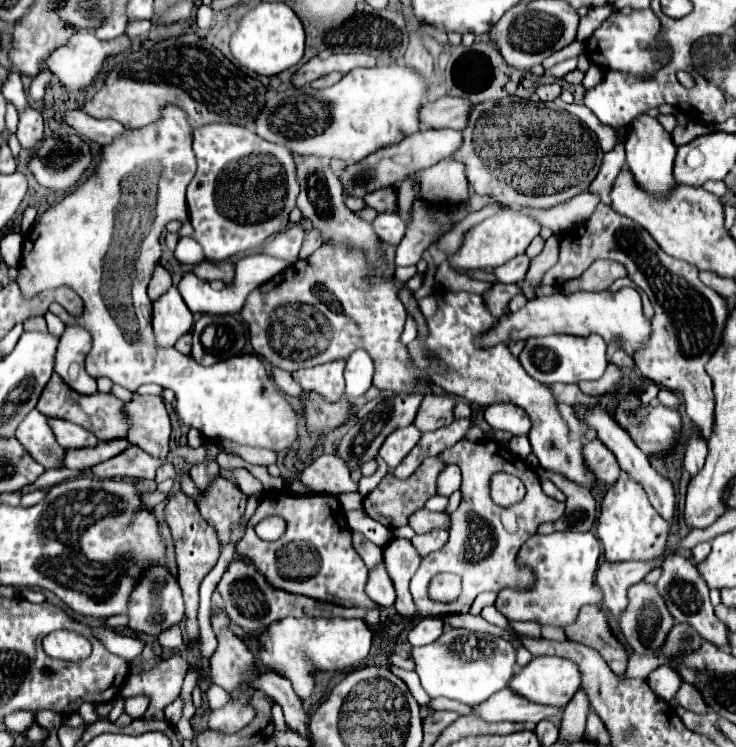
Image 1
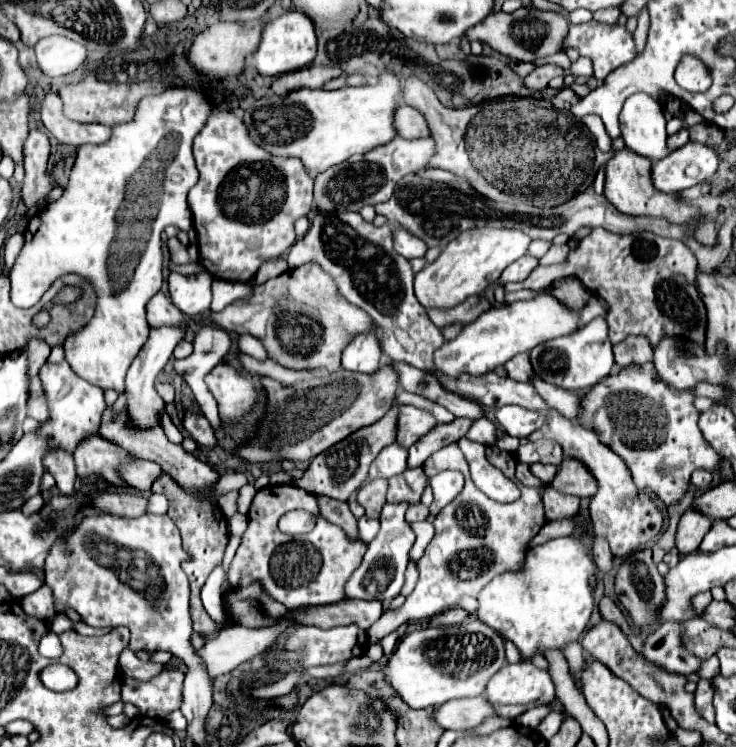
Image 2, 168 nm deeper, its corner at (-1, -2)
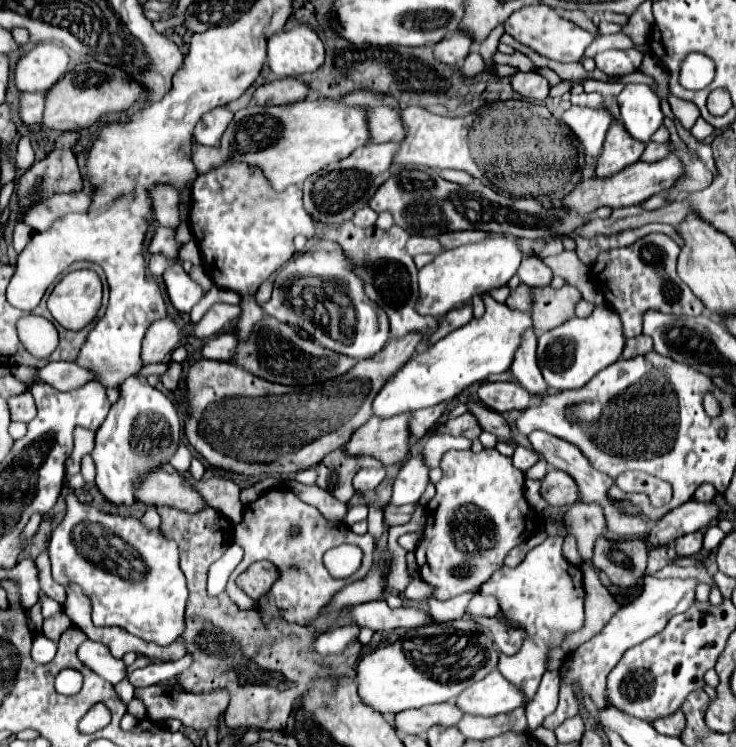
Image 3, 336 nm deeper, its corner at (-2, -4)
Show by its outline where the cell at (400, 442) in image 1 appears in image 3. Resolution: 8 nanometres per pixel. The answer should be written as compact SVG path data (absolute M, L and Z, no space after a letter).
M363 468L353 478L353 488L357 492L369 492L379 486L379 482L385 478L385 468Z

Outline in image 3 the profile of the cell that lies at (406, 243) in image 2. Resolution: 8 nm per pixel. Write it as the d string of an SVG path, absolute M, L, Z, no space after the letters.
M411 236L407 242L407 252L411 256L423 254L423 252L431 252L431 254L441 254L443 248L439 244L437 238L423 238L423 236Z

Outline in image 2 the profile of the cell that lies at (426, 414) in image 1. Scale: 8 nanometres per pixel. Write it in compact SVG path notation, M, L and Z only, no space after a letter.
M400 406L398 414L398 442L404 448L410 448L420 436L430 432L436 426L436 418L428 414L428 410L420 410L416 406Z

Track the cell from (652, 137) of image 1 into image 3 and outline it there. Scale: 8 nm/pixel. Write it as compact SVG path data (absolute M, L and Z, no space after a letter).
M625 84L625 88L617 96L617 102L627 132L639 142L649 142L655 130L663 124L659 98L651 90L651 86Z

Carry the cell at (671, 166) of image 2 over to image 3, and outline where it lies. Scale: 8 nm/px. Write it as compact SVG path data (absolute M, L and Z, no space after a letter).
M669 154L667 158L647 164L647 162L637 162L631 164L629 168L623 168L621 172L617 172L617 176L609 176L609 180L601 180L597 176L589 176L583 178L581 184L577 188L573 188L563 200L561 200L561 208L569 208L569 212L577 212L577 216L583 214L591 214L601 206L609 206L609 208L625 208L625 206L633 206L633 204L641 204L643 200L647 200L653 194L659 194L663 190L667 190L669 186L673 186L673 182L677 182L677 178L681 176L683 166L677 160L677 156Z

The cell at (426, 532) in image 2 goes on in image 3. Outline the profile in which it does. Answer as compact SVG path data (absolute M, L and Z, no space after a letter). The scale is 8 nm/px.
M413 532L413 534L403 534L401 538L399 538L399 544L405 548L405 550L415 550L417 546L419 546L419 542L421 542L421 534L419 532Z

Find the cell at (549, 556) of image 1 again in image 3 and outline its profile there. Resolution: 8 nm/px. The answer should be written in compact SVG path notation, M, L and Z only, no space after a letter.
M547 536L545 542L529 550L517 568L503 566L481 586L481 594L493 594L499 600L503 618L527 630L521 652L515 656L501 656L497 666L511 684L517 684L517 688L525 692L525 704L535 696L541 676L547 670L549 648L561 646L569 632L575 632L583 626L583 576L581 570L565 560L561 546L561 536Z

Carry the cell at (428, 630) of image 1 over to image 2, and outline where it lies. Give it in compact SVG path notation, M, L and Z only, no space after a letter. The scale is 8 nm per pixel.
M448 610L444 614L434 616L432 620L428 620L428 624L424 624L424 628L440 628L440 626L454 626L458 622L462 622L468 616L466 610Z

